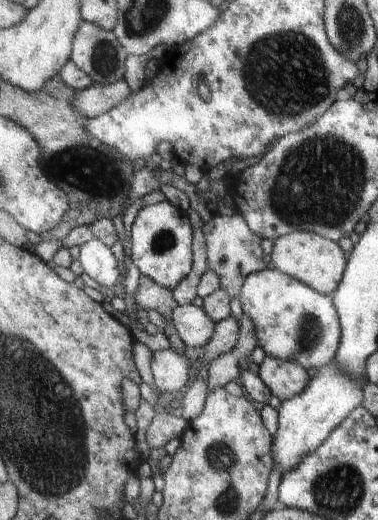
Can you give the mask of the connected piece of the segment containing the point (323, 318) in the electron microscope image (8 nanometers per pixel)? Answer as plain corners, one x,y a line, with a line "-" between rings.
267,268
247,277
241,303
244,312
252,319
256,327
257,346
264,348
268,356
286,361
295,360
307,368
323,368
335,362
344,338
340,310
332,295
323,294
301,279
284,273
277,268

